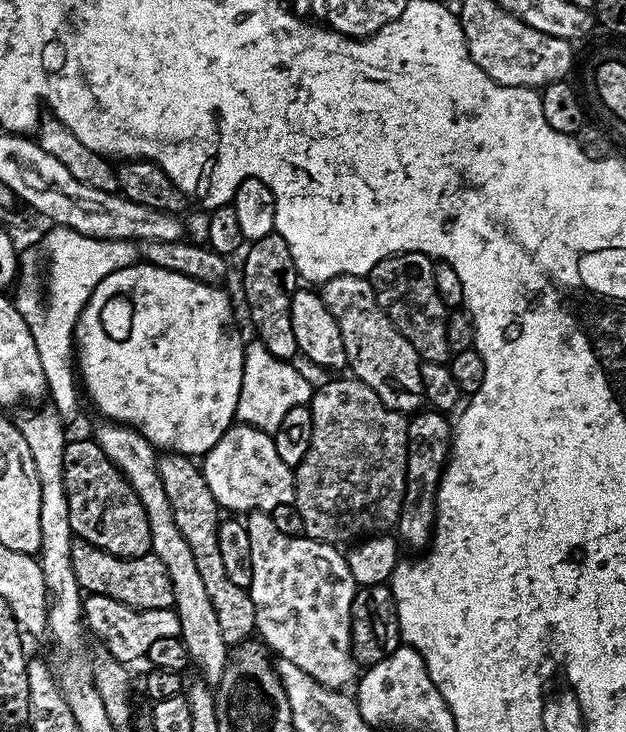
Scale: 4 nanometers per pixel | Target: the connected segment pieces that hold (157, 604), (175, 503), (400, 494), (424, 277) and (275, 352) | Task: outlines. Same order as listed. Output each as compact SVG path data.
M79 538L72 541L72 566L74 578L85 593L106 595L128 607L142 611L171 609L174 605L174 590L170 586L170 574L157 556L115 556L87 544Z
M164 454L159 457L157 468L162 478L162 490L166 490L166 498L170 500L174 522L182 532L182 538L186 538L186 546L190 546L194 554L198 574L202 574L202 583L214 606L222 638L230 646L238 645L256 632L256 615L251 594L247 588L234 586L234 582L230 582L222 566L222 558L218 555L218 526L222 519L222 509L216 503L214 494L210 494L210 486L206 486L201 465L193 457Z
M355 378L347 379L328 380L321 388L319 385L313 391L310 401L310 450L306 450L306 458L302 458L302 462L294 469L295 506L302 518L303 535L333 546L344 546L349 542L395 529L406 490L409 417L403 412L387 408L382 398L378 398L378 394L374 394L374 390L370 390L370 386L366 386L362 381Z
M400 252L396 256L382 258L370 273L372 289L378 306L394 322L394 326L414 346L421 361L447 365L450 360L446 342L446 322L450 309L438 298L434 286L433 259L421 252Z
M274 230L266 238L251 241L243 256L244 300L248 303L248 316L256 331L255 339L264 344L274 358L291 361L292 355L295 357L298 352L294 322L290 318L290 302L292 293L298 288L298 277L290 246L286 246L286 238L282 238Z

